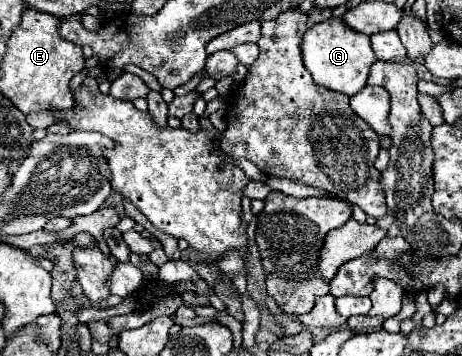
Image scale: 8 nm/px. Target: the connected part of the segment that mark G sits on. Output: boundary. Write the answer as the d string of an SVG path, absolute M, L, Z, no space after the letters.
M330 17L324 23L318 23L316 27L308 29L306 35L302 37L300 43L300 51L302 51L302 61L306 65L306 69L312 73L312 77L316 79L316 83L344 93L344 95L354 95L358 93L368 79L368 71L372 61L376 61L374 49L370 45L370 35L352 31L342 19L338 17Z

